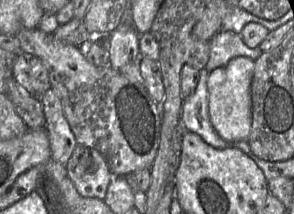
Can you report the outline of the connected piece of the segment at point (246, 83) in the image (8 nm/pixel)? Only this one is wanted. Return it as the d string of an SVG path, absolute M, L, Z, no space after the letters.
M236 56L210 73L208 79L210 117L214 128L226 142L248 140L250 136L253 119L251 84L255 61L247 56Z

